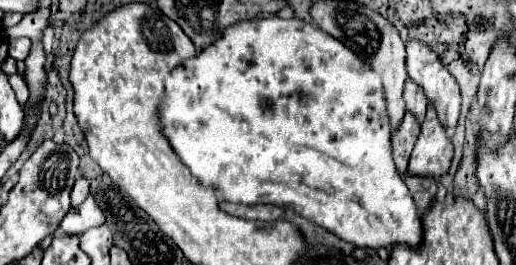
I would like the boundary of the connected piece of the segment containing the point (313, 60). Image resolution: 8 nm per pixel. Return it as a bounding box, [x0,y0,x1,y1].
[160,17,424,249]

